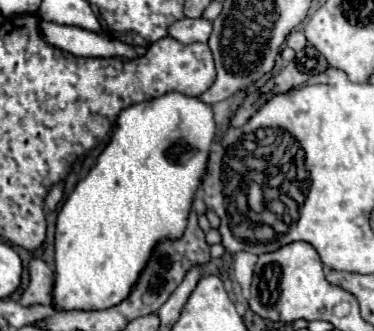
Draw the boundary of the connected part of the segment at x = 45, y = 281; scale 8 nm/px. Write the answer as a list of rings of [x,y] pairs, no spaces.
[[[34,258],[30,262],[30,284],[28,288],[22,292],[22,306],[32,306],[32,304],[50,304],[52,302],[52,280],[54,274],[52,270],[46,266],[44,260]]]

